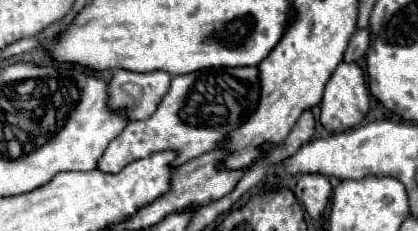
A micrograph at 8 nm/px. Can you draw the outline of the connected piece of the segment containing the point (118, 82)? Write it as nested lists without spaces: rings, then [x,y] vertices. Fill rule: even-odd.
[[[119,68],[119,70],[115,70],[115,76],[109,84],[111,86],[109,88],[111,108],[115,108],[115,106],[117,106],[117,110],[125,108],[129,112],[129,120],[145,120],[155,112],[161,98],[167,94],[169,82],[171,82],[171,74],[167,74],[167,72],[139,74],[139,72],[129,72],[129,70]],[[125,82],[137,86],[135,94],[123,92]]]

